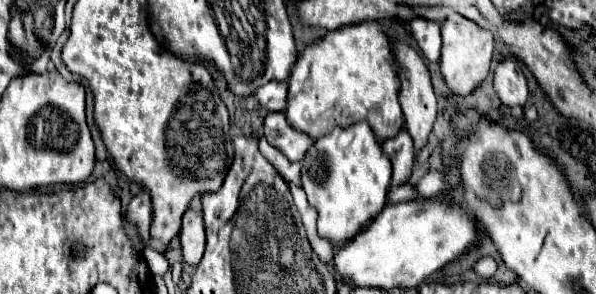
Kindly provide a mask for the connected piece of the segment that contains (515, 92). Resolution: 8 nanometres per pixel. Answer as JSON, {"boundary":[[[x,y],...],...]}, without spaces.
{"boundary":[[[504,59],[494,71],[494,91],[506,107],[524,105],[528,99],[528,81],[514,59]]]}

